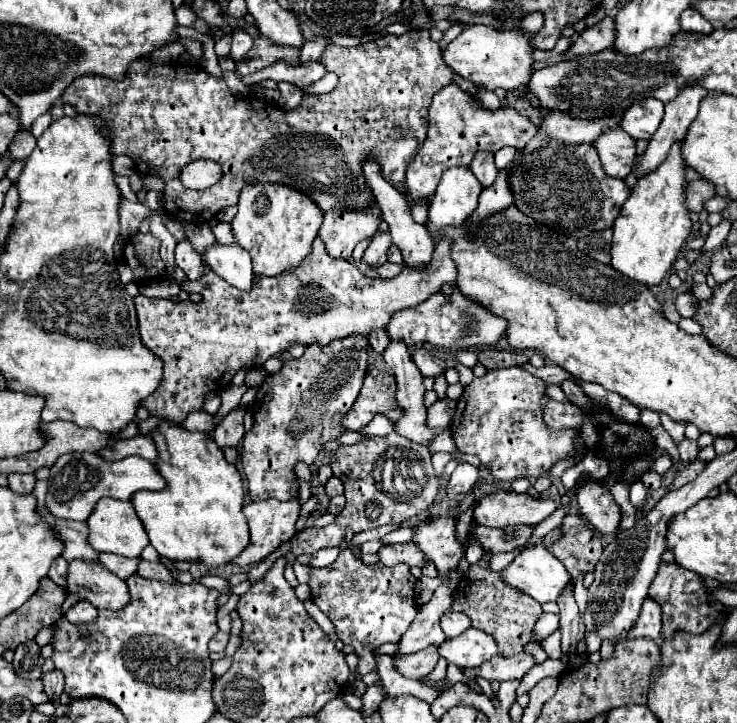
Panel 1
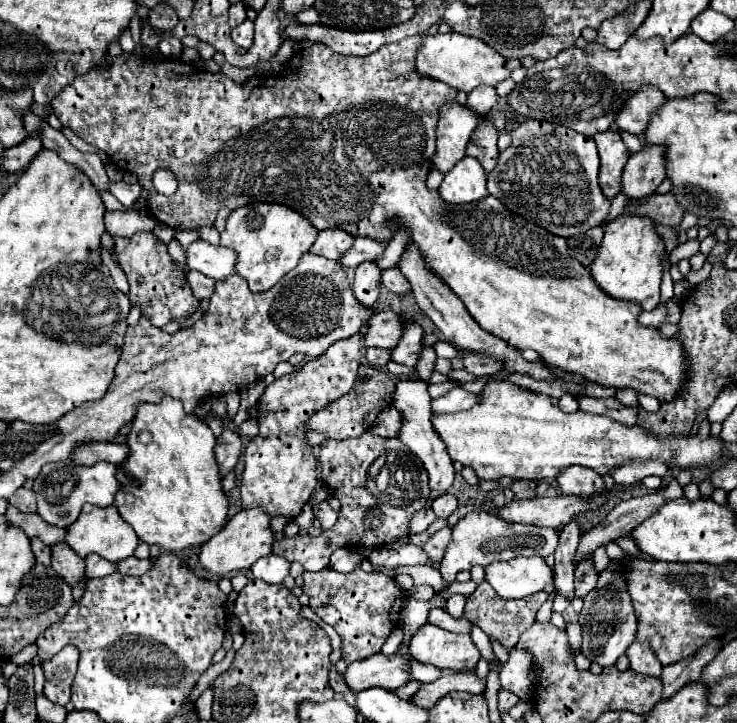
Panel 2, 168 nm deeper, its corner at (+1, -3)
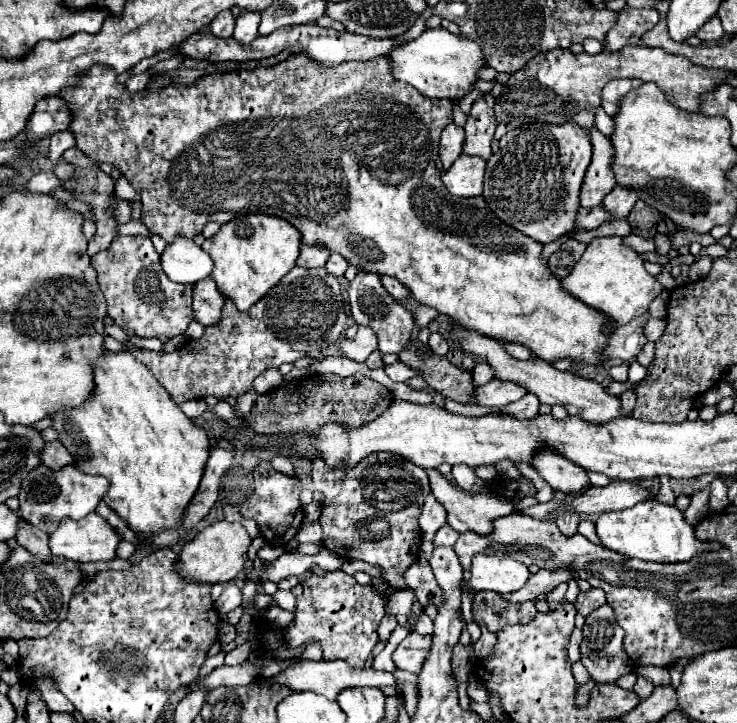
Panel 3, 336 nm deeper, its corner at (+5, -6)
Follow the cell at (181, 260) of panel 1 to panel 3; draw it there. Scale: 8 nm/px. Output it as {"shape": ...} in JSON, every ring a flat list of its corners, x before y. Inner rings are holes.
{"shape":[[212,278,194,284,194,320,198,320,202,326,220,320,222,304,224,304,224,296,220,294]]}

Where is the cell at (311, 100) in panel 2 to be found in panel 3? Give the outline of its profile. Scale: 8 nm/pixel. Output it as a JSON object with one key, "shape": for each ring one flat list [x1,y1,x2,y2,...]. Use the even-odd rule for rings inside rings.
{"shape":[[292,54,292,56,288,56,284,62,272,66,272,68,238,70,238,72,212,72,212,74,206,74,206,76,198,78,194,84,176,84,176,82,172,82,172,84,168,84,168,86,164,86,164,88,158,88,156,92,152,92,152,90,148,90,148,88,142,90,142,92,130,92,130,90,126,88,126,84,120,84,120,82,118,82,118,74,112,72,112,68,108,68,108,66,104,66,104,64,94,64,94,66,90,66,90,68,84,72,84,76,80,76,80,84,74,84,74,86,64,88,58,96,60,96,64,102,68,102,68,108,70,108,70,112,72,112,68,130,74,134,76,146,78,146,86,156,90,156,92,160,110,162,114,168,118,168,118,170,122,172,122,176,126,176,126,180,130,182,130,186,142,196,142,224,146,224,146,228,148,228,152,234,158,234,158,236,160,236,162,240,166,240,168,244,174,242,174,238,178,238,178,236,194,238,196,234,202,232,202,228,204,228,206,222,210,222,210,220,214,220,214,222,218,222,218,224,224,224,224,222,230,222,232,218,236,218,236,216,240,216,240,214,256,214,256,212,258,212,258,214,274,214,274,216,280,216,280,218,288,220,292,226,296,226,296,228,300,230,300,234,302,234,302,242,304,242,304,244,324,244,330,252,340,252,350,264,356,264,356,266,360,266,360,268,366,270,366,272,378,272,378,274,394,276,396,280,400,280,400,282,412,292,412,296,414,296,418,302,422,302,422,304,426,304,426,306,432,306,432,308,436,308,440,314,446,314,446,316,458,320,458,322,464,324,464,328,468,328,468,330,480,332,480,334,490,336,490,338,496,338,496,340,522,344,522,346,530,348,536,358,542,358,542,360,546,360,546,362,556,362,556,360,570,358,570,360,576,362,576,364,608,366,608,364,610,364,610,358,606,358,602,352,604,352,604,348,608,346,610,336,614,334,614,330,610,328,612,322,608,322,608,316,602,316,602,312,598,312,596,308,588,308,588,304,584,304,582,300,576,300,576,296,570,296,568,292,564,292,562,280,560,280,558,276,554,276,546,264,542,264,542,248,544,248,544,246,542,246,540,242,532,240,530,236,526,236,524,232,518,232,516,228,506,226,506,224,488,208,488,204,486,204,486,200,484,200,482,196,478,196,478,198,458,198,458,196,452,196,452,194,444,188,444,184,442,184,442,180,440,180,440,172,436,170,436,160,438,160,438,140,440,140,440,132,444,130,446,124,452,122,452,100,432,100,432,98,428,98,428,96,422,96,422,94,416,92,416,88,412,88,410,84,404,84,404,82,400,82,400,80,394,80,394,76,390,74,390,70,392,70,392,62,388,60,388,56,380,56,380,58,374,58,374,60,366,60,366,62,344,62,344,64,340,64,340,66,328,68,328,66,316,64,316,62,314,62,312,58,308,58,306,54]]}

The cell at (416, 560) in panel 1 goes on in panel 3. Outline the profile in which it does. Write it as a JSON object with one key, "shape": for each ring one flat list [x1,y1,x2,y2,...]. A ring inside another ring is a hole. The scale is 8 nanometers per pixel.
{"shape":[[444,524,444,526,436,532,436,536,434,536,434,546,436,546,436,548,438,548,438,546,454,546,456,538,458,538,458,532,452,530,448,524]]}

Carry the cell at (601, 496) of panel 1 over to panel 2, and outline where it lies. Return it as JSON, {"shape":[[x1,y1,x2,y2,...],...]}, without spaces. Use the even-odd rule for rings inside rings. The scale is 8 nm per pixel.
{"shape":[[572,465,564,469,556,477,558,487,564,495,580,495,580,497,592,497,596,493,604,493,604,481,594,469,584,469,582,465]]}

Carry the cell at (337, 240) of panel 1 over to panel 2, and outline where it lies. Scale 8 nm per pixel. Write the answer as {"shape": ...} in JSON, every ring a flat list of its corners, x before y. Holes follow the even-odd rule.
{"shape":[[324,229,318,233,318,239,310,247,310,253,322,255,326,259,338,259,346,249,350,249,354,237,340,229]]}

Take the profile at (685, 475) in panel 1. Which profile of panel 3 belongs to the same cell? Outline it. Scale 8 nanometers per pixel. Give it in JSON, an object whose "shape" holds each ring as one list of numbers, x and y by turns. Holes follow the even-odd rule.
{"shape":[[556,568,556,570,538,570,536,574,530,576,528,584,520,588,520,592,512,592,512,596,504,596,508,602,526,602,526,600,536,600,554,590,560,582,570,582,574,580,572,568]]}

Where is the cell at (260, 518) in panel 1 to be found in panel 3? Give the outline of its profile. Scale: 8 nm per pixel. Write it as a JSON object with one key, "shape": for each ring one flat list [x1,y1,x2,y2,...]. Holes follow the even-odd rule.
{"shape":[[216,522,194,536,194,540,186,542,180,552,180,574,188,576,188,580,208,582,208,584,224,584,238,576,248,562,248,548,252,538,240,522]]}

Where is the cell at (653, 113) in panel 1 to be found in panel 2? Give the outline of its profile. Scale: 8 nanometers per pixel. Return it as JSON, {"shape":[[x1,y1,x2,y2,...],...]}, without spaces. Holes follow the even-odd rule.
{"shape":[[642,85,624,103,622,111,616,117,616,125,640,137,648,125,650,113,654,113,662,103,664,103,664,93,656,89,656,85]]}

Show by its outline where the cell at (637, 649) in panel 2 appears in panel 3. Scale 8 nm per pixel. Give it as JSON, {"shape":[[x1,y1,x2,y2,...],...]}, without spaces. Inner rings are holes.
{"shape":[[636,676,636,684,634,684,634,692,640,696,640,698,646,698,650,692,654,690,654,684,648,680,648,678,644,678,644,676]]}

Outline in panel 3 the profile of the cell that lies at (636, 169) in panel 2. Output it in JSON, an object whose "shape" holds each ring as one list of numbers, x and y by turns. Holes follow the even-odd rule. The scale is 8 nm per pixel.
{"shape":[[616,186,606,198,604,198,604,208,610,210,614,214,614,220,618,218,626,218,628,212,632,210,632,206,638,202,638,194,632,188,624,188,624,186]]}

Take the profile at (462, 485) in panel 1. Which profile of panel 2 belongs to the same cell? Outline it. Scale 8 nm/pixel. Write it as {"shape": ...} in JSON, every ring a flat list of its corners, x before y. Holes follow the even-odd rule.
{"shape":[[450,493,440,495,440,497,436,497,432,501,432,511,436,513,436,517,442,517,442,519,450,517,456,511,456,507,458,507,458,499,454,495,450,495]]}

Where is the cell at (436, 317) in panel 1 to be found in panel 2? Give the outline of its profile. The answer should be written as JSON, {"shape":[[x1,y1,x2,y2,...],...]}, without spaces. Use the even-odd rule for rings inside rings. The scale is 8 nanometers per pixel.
{"shape":[[392,309,378,311,368,321,368,331,362,337,364,347,380,347,380,349,392,349,396,347,400,335,402,335,402,319,406,315,396,313]]}

